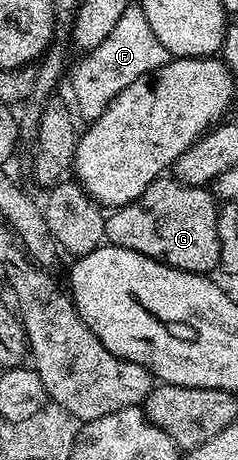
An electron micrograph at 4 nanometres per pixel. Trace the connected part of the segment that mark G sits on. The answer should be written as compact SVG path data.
M162 176L146 188L144 202L145 222L106 221L105 238L108 245L139 252L157 262L192 274L208 275L213 272L209 270L218 269L221 261L217 227L219 202L212 189L185 186L172 176Z

